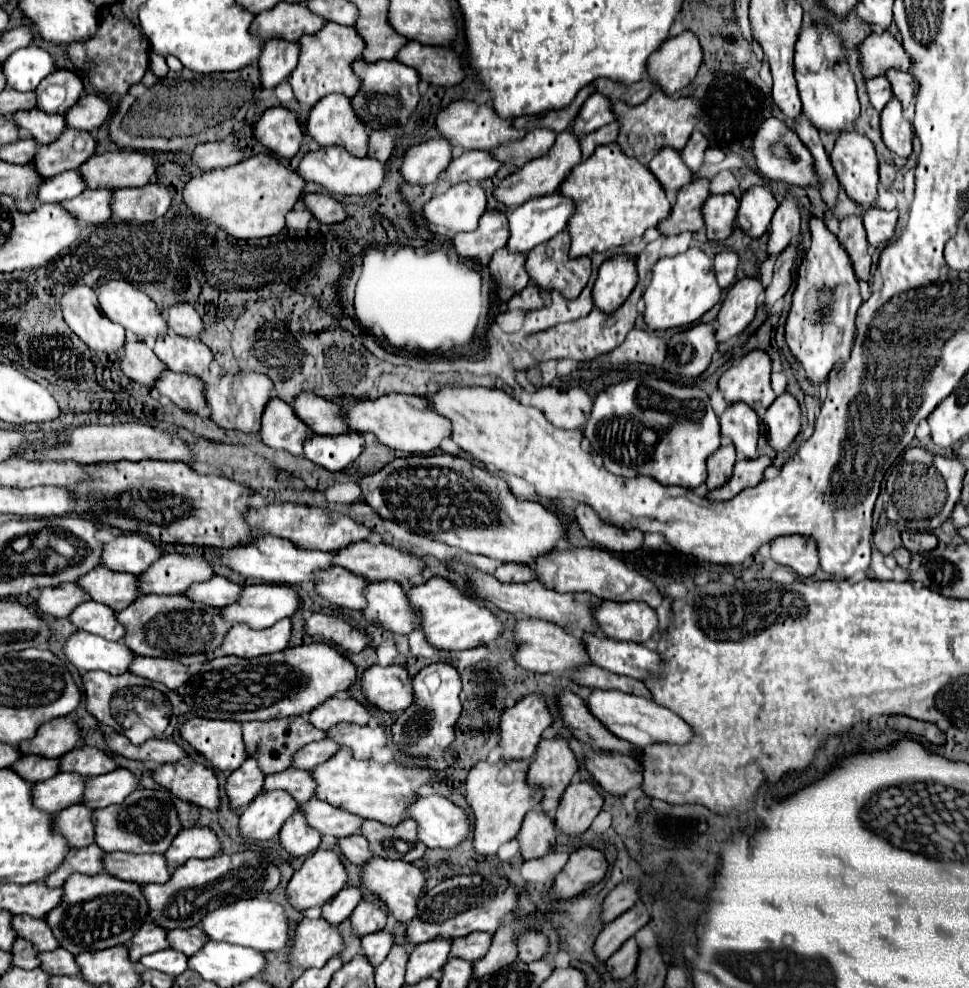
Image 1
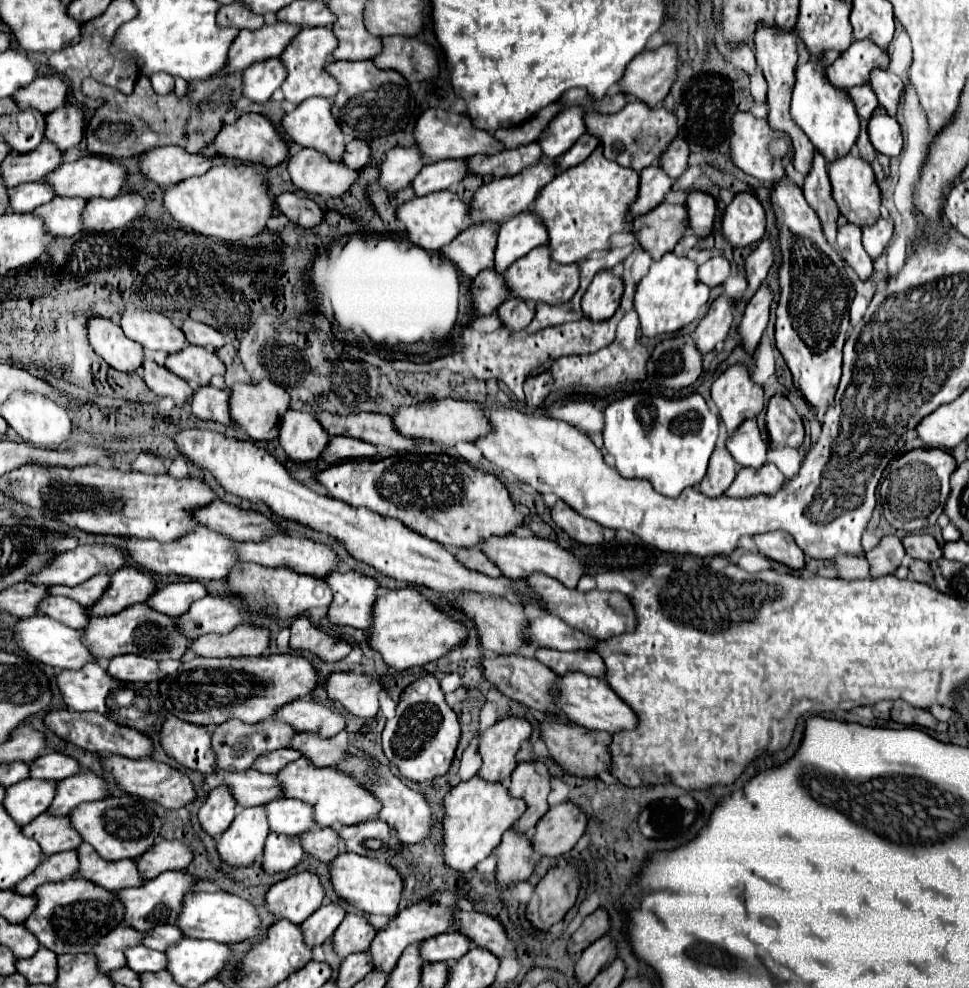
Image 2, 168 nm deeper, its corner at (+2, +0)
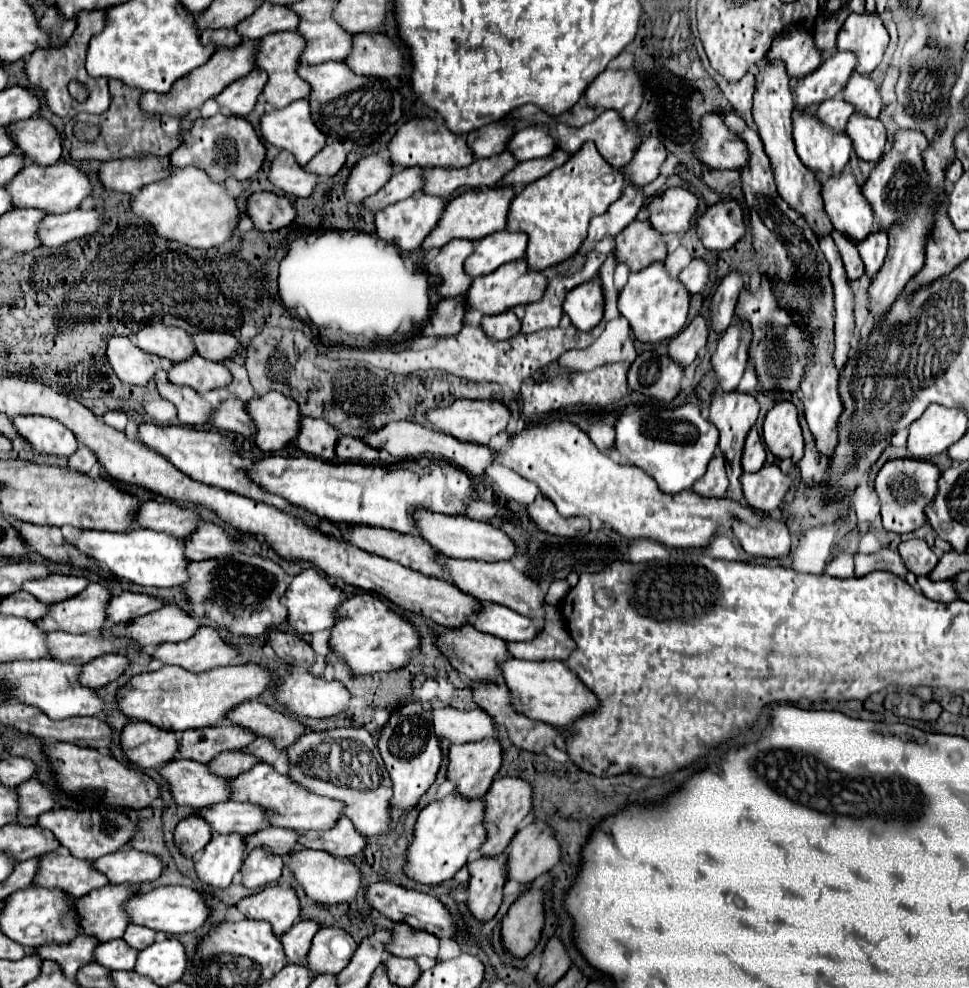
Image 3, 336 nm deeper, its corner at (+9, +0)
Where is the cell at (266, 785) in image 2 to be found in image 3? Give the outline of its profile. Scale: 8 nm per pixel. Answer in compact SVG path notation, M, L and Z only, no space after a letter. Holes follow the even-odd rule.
M191 759L169 761L161 775L169 781L175 803L191 805L193 809L211 807L231 799L231 785L227 777L215 775L207 765L199 765Z

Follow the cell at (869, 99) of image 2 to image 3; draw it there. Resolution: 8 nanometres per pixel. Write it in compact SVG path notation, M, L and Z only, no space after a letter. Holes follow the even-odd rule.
M843 93L835 95L833 99L823 101L817 107L819 117L823 117L823 121L827 121L827 125L831 125L833 129L839 129L839 131L845 131L845 125L849 121L849 117L853 115L853 111L855 111L855 107L843 99Z

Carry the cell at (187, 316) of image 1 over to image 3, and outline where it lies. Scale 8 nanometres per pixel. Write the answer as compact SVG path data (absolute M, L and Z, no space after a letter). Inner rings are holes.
M207 331L207 333L195 333L193 343L199 355L211 361L223 361L223 357L229 357L237 349L239 341L233 335L221 331Z

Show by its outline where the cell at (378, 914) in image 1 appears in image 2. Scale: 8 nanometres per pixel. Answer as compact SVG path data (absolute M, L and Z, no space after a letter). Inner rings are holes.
M348 913L344 917L344 921L338 925L338 929L334 931L332 937L332 945L338 957L348 957L350 953L360 953L366 951L368 945L372 943L376 931L374 927L368 923L366 917L362 915L352 915Z

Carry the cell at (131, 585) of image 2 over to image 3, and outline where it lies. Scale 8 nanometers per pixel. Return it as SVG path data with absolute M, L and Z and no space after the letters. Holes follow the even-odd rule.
M89 583L83 593L51 605L51 617L47 617L47 621L37 621L37 625L47 633L95 633L107 621L107 603L111 597L113 593L101 583Z

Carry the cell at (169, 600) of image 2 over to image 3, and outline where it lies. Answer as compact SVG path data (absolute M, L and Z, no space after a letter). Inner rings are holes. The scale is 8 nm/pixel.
M121 593L121 595L113 595L109 607L107 607L107 619L111 619L113 623L129 623L137 617L143 617L147 613L153 613L157 609L161 609L163 605L167 605L165 599L147 595L147 593Z

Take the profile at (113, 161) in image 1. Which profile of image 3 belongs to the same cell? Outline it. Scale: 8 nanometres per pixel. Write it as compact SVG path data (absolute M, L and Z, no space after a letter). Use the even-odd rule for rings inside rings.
M27 163L19 175L7 185L11 189L11 195L15 197L15 207L37 207L47 209L47 213L65 213L83 203L93 191L93 183L87 173L83 173L79 167L69 163L55 163L49 167L41 167L37 163Z

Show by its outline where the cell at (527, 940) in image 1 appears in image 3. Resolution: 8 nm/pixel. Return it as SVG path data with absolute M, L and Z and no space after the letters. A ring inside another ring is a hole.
M381 881L381 883L369 885L369 889L367 889L367 901L371 903L371 907L375 911L381 911L391 921L401 921L401 923L407 923L407 925L411 925L415 929L429 931L429 933L437 935L439 939L455 939L459 935L459 929L457 929L457 925L455 925L449 909L437 897L431 897L427 893L411 891L411 889L405 889L405 887Z

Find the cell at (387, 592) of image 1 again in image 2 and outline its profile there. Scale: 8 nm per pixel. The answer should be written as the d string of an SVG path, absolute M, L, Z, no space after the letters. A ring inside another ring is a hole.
M334 571L324 581L332 589L332 603L326 611L328 621L366 631L372 619L372 605L380 591L378 581L356 571Z

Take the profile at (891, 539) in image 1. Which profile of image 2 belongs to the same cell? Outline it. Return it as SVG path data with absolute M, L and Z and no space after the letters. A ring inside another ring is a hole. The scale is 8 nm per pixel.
M888 535L880 541L878 547L866 553L866 559L870 563L870 577L880 577L894 573L900 563L904 561L906 553L902 547L902 541L896 535Z

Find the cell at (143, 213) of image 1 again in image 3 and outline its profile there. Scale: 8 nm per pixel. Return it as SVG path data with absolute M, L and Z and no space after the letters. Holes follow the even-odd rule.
M73 209L59 215L47 215L39 225L43 245L57 247L71 239L93 235L103 227L103 213L99 209Z

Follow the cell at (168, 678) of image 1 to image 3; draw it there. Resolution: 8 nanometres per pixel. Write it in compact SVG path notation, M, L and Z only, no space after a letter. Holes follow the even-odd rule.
M103 655L95 661L83 665L83 685L91 685L93 689L101 689L107 683L119 679L129 667L129 659L125 655Z

